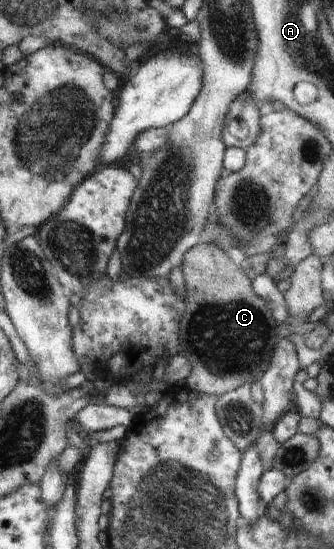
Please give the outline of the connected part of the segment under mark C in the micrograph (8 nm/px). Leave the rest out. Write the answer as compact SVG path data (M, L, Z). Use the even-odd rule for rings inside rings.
M209 242L199 243L189 249L180 268L185 276L186 295L185 311L177 327L177 335L181 341L179 354L191 364L185 387L216 397L237 390L243 385L259 382L269 369L271 355L275 351L275 345L279 343L279 338L277 322L273 319L268 304L254 293L252 280L246 277L238 260Z

